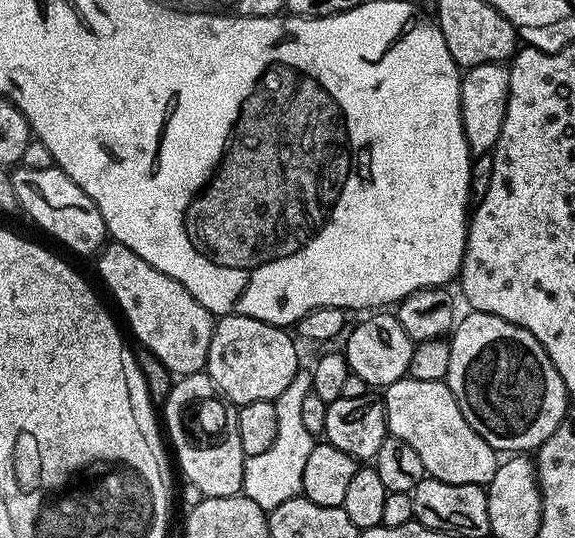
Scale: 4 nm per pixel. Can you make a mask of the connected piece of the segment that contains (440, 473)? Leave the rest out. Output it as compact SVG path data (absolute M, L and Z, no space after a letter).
M404 377L385 387L386 429L389 437L404 440L420 456L429 477L448 484L485 487L496 476L499 451L493 450L464 420L453 389L445 381Z

